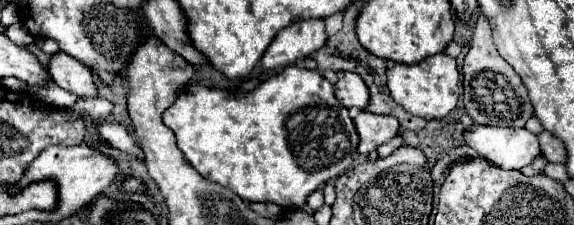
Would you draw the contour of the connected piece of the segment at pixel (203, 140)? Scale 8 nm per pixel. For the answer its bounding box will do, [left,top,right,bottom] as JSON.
[164,67,360,209]

